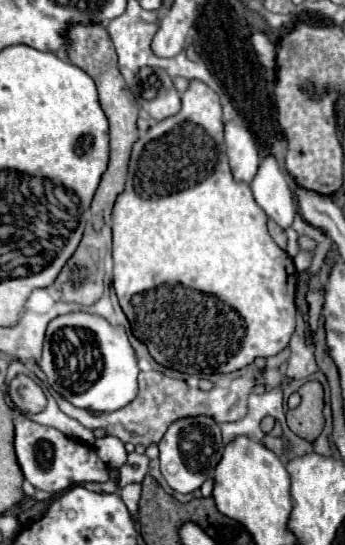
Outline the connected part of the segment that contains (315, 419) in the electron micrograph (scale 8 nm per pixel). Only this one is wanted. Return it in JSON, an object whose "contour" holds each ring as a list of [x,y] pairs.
{"contour":[[[309,381],[299,389],[301,395],[301,405],[295,409],[287,411],[287,425],[291,427],[293,433],[313,441],[325,425],[323,419],[323,389],[319,383]]]}

